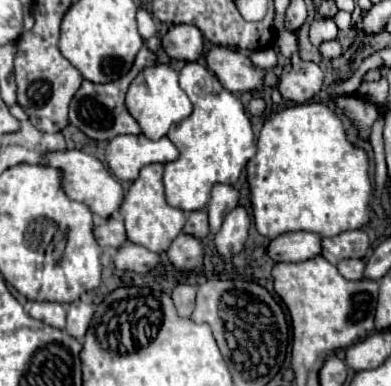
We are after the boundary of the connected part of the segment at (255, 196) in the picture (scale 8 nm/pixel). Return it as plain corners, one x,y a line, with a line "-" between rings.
305,102
269,118
257,138
257,154
247,164
247,182
251,188
255,228
269,240
299,230
337,236
347,230
363,228
371,220
373,186
369,180
369,158
363,148
347,140
343,120
325,104

